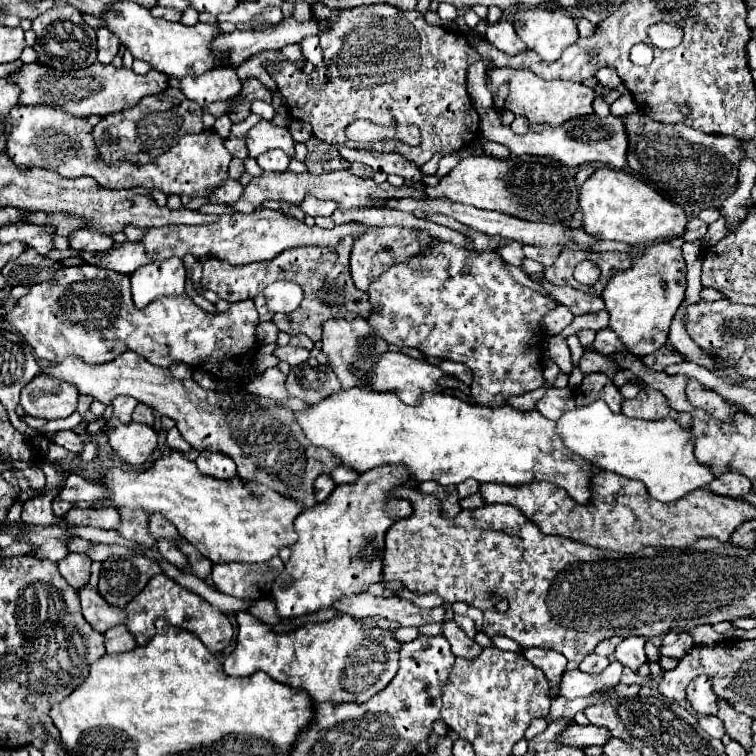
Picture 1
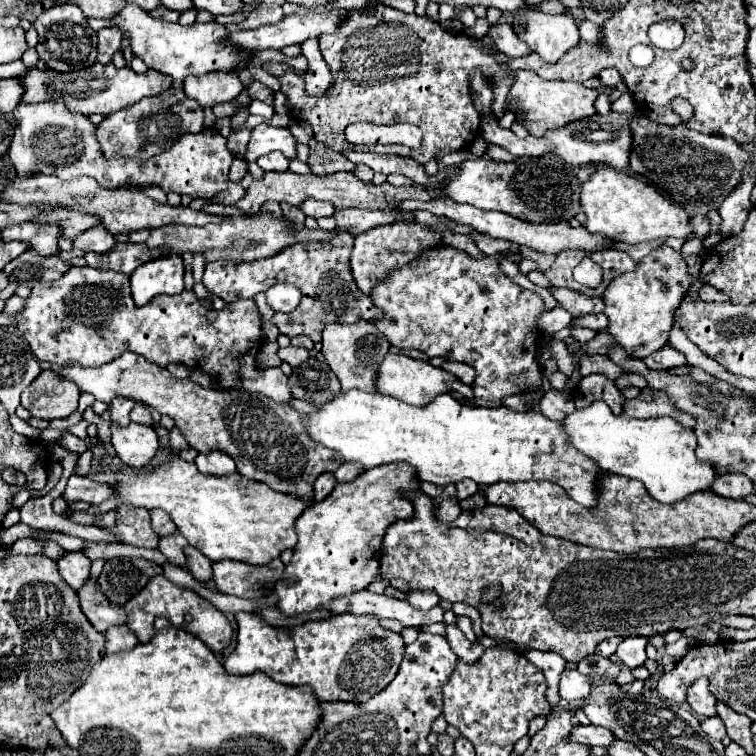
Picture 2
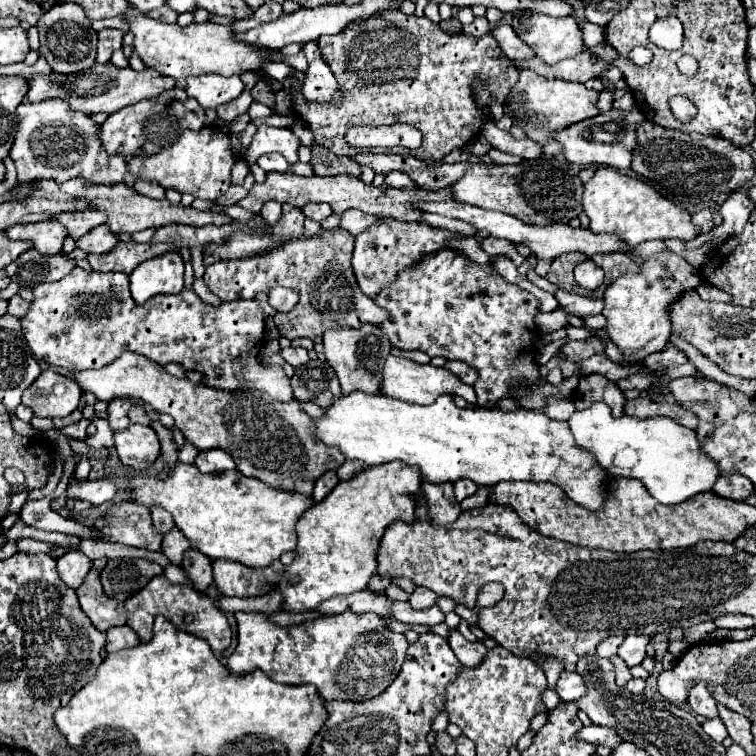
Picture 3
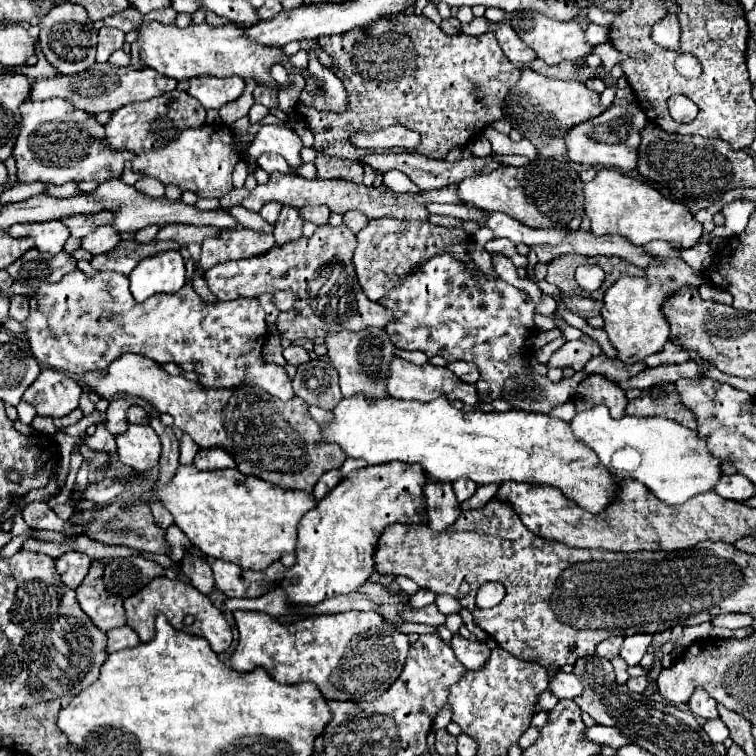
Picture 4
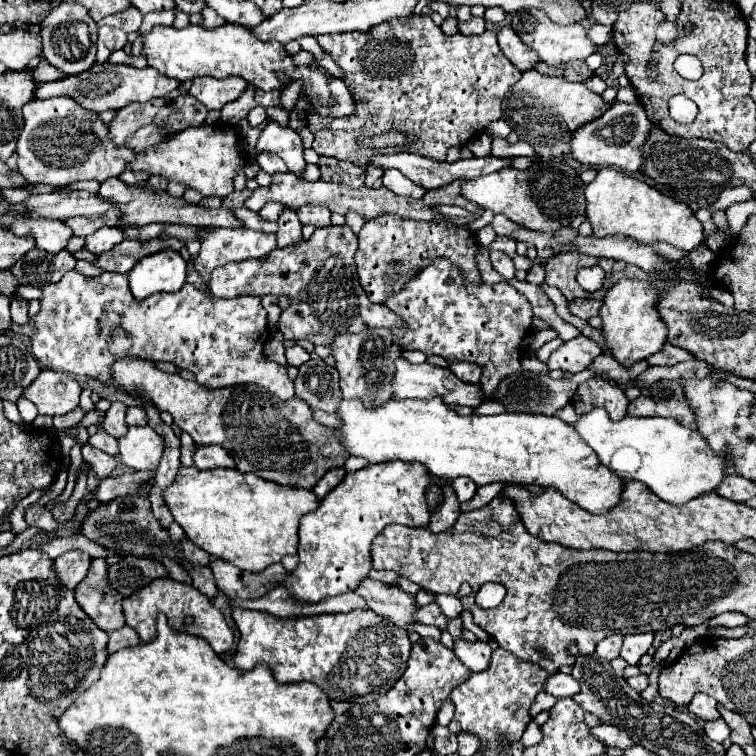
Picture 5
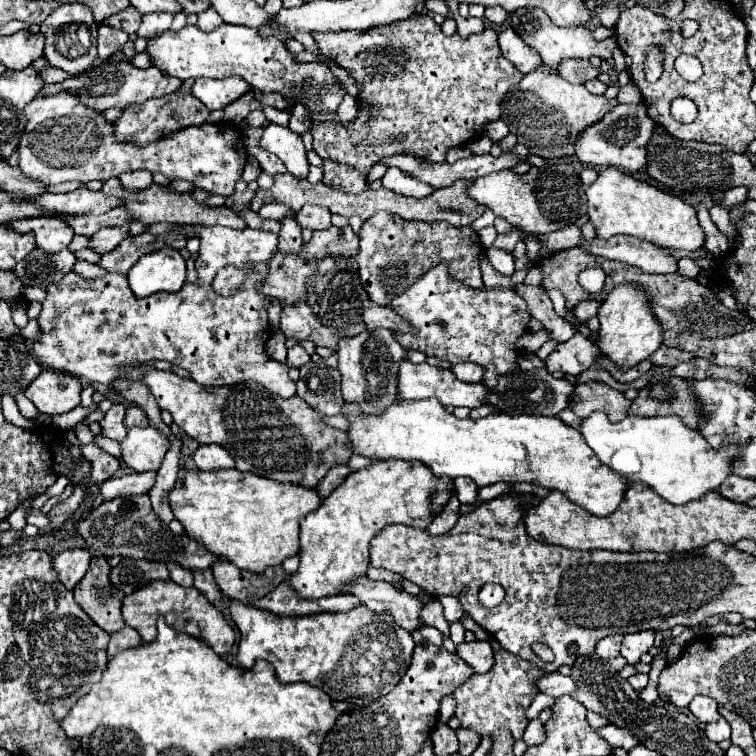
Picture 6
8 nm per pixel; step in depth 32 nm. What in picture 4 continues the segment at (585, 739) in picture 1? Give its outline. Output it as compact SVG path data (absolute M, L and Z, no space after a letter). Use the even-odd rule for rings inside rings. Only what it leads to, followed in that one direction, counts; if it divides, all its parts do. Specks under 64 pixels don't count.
M592 726L592 728L586 728L586 736L590 740L596 740L602 746L612 746L612 748L622 748L622 746L630 744L630 740L614 726Z

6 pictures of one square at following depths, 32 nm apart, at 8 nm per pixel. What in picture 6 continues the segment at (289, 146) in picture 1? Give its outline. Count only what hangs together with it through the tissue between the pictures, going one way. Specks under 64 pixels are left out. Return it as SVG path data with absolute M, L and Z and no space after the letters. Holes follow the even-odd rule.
M268 124L264 128L260 148L282 158L292 176L296 176L298 180L306 180L306 176L310 172L306 150L304 150L302 138L296 136L290 128L284 128L278 124Z

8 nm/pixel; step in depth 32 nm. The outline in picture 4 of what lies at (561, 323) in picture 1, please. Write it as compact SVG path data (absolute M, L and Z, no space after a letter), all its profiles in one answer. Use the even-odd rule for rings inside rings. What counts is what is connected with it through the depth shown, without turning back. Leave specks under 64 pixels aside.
M535 314L534 325L538 330L548 331L556 328L557 315L554 316L542 316L541 314Z

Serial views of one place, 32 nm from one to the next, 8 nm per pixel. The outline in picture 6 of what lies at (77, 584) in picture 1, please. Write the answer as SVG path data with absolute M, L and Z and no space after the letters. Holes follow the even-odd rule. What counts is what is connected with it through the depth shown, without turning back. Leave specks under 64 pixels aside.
M74 548L74 550L62 550L54 560L52 560L52 566L54 570L58 572L58 578L60 582L72 590L80 580L82 576L86 574L88 570L88 564L90 564L90 552L88 550L82 550L82 548Z

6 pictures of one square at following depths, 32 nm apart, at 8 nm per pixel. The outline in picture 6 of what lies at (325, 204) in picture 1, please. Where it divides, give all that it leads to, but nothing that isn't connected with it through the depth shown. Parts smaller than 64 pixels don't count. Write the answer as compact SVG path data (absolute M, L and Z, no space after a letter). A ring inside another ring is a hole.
M304 206L296 214L296 222L302 228L324 230L324 228L330 228L330 212L328 212L328 208L322 208L322 206Z

